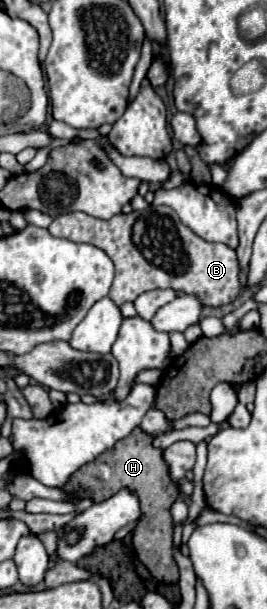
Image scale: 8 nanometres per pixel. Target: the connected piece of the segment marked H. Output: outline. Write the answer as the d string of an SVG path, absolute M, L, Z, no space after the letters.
M135 428L125 440L119 440L109 452L101 454L97 460L73 472L61 490L73 494L77 500L91 498L93 504L99 504L115 496L121 488L129 488L141 504L141 518L133 530L133 546L137 558L145 564L153 578L165 584L177 584L179 568L173 560L173 520L169 508L179 498L179 488L169 478L165 462L161 460L161 450L153 448L151 442L153 436L141 432L141 428Z

